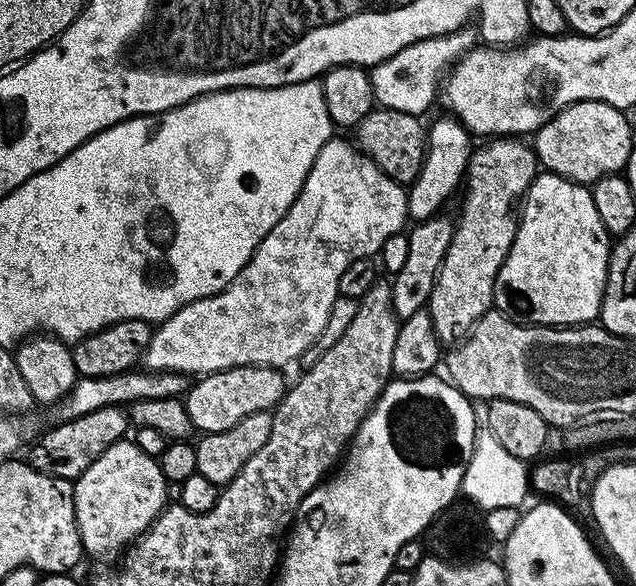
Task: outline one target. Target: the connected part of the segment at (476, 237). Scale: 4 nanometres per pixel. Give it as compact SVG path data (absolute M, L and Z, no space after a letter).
M497 137L481 144L484 146L481 149L479 146L468 161L466 188L463 190L464 210L460 218L455 218L456 230L426 306L442 343L463 341L478 319L493 308L494 283L514 243L518 206L538 172L535 148L524 141L527 140Z

